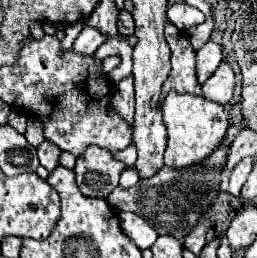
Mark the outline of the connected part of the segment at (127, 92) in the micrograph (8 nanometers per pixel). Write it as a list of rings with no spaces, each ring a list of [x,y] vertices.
[[[126,77],[118,83],[118,89],[112,93],[112,107],[116,109],[118,115],[124,117],[128,125],[134,123],[134,85],[132,77]]]

